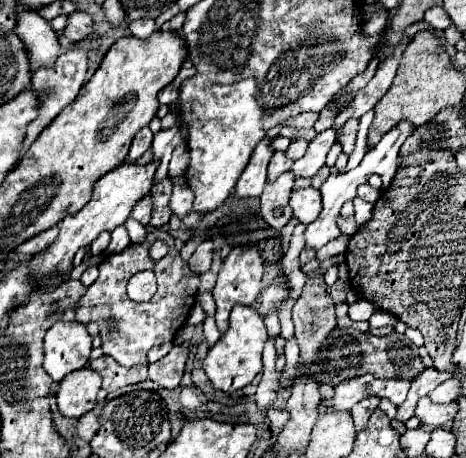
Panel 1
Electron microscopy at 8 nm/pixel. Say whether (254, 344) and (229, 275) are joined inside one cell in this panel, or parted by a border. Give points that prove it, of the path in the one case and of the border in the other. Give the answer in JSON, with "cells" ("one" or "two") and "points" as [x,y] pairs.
{"cells":"two","points":[[221,334],[225,334],[228,331],[229,317],[234,306],[237,306],[238,304],[244,306],[251,306]]}

